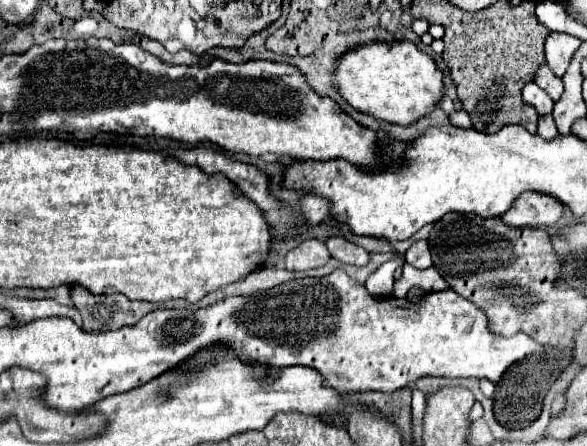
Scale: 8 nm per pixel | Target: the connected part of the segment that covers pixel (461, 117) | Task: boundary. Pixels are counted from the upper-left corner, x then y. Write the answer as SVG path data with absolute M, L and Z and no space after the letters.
M456 110L456 112L452 112L448 118L450 118L450 122L452 122L454 126L472 128L472 122L470 122L470 118L468 118L468 114L466 114L464 110Z

